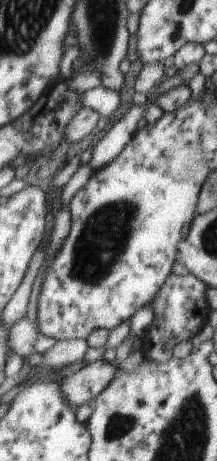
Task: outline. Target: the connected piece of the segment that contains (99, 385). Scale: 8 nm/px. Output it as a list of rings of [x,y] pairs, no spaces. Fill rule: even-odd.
[[[106,359],[93,360],[80,372],[62,381],[65,395],[76,408],[95,401],[112,384],[119,370]]]

